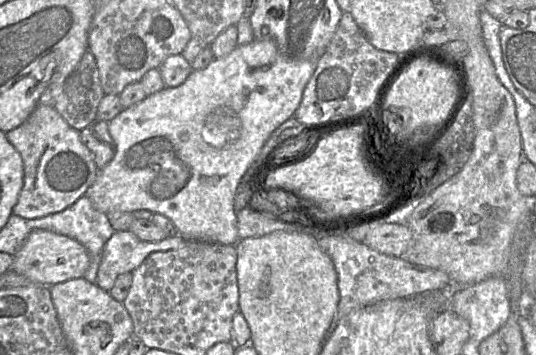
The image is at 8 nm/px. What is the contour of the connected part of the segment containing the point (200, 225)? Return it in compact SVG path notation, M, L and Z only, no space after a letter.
M270 39L252 40L246 45L237 45L234 50L222 58L214 58L210 64L200 70L192 70L187 79L177 87L165 86L162 90L146 96L139 103L123 109L108 122L109 133L115 142L113 159L98 172L96 180L85 193L94 207L103 212L114 211L133 213L149 210L169 218L177 232L189 241L205 241L223 245L235 245L239 240L237 213L234 208L234 196L241 178L258 157L267 139L283 122L294 116L300 105L304 88L313 75L317 61L294 60L282 54Z

